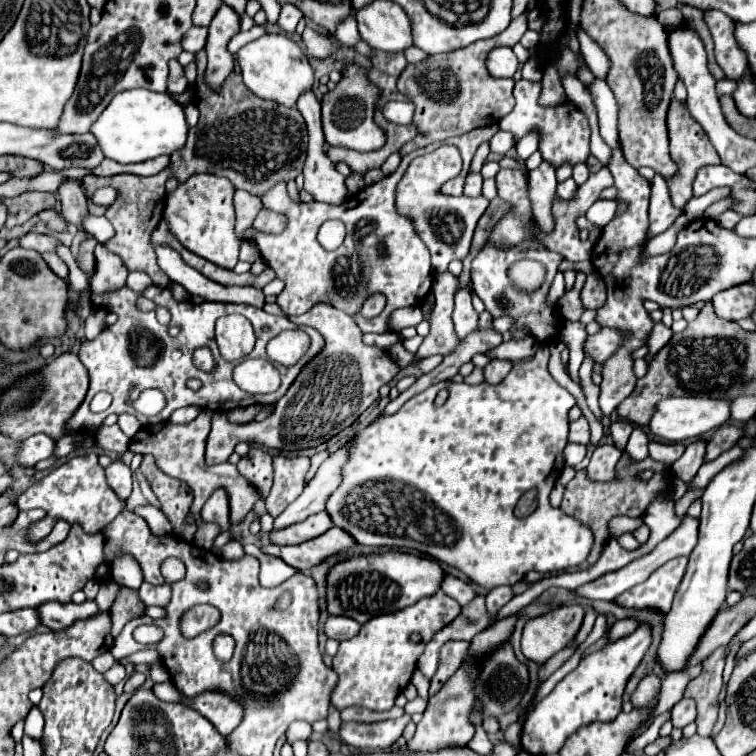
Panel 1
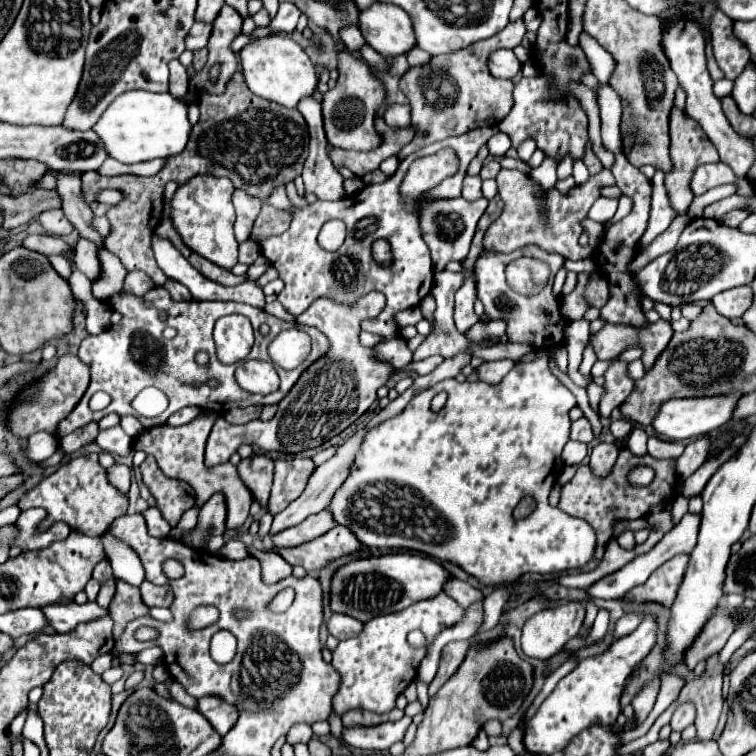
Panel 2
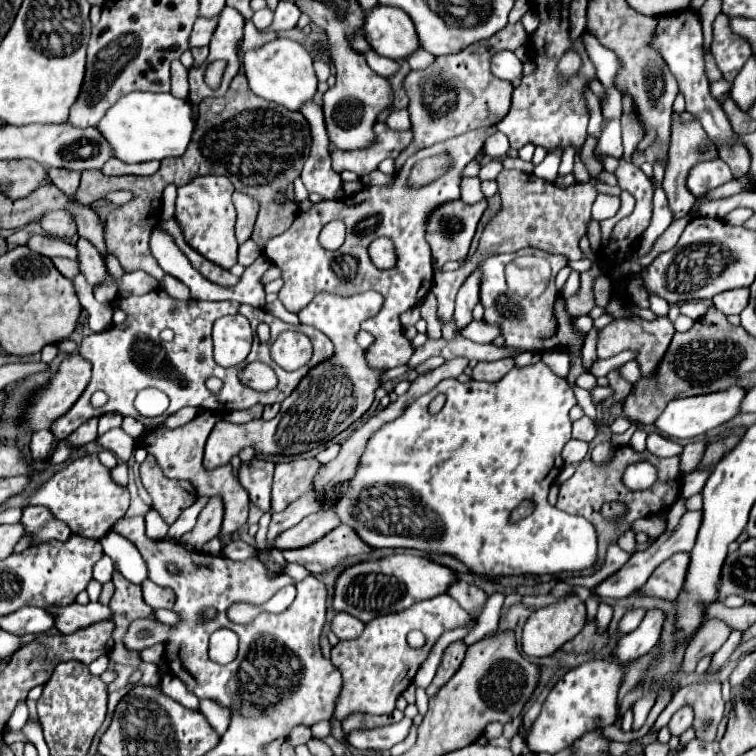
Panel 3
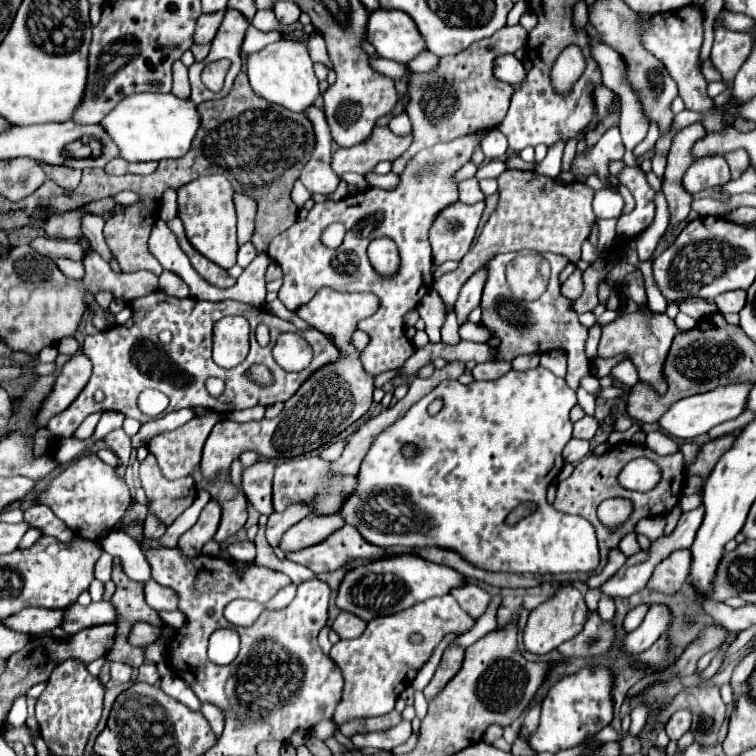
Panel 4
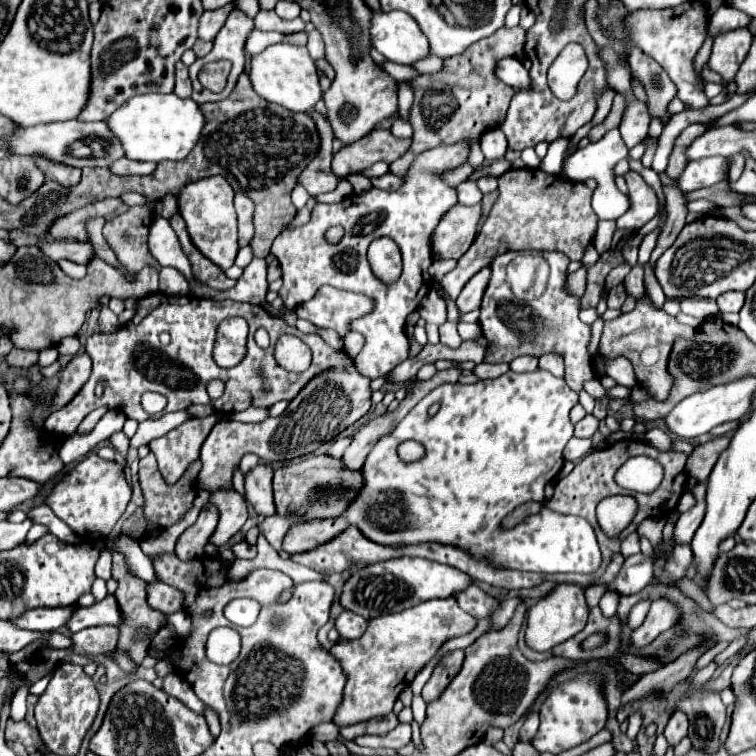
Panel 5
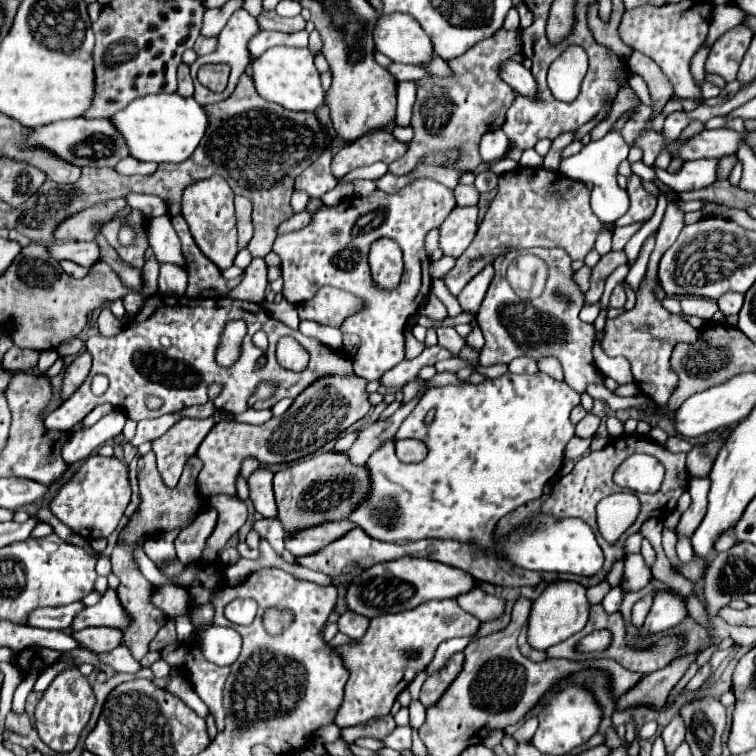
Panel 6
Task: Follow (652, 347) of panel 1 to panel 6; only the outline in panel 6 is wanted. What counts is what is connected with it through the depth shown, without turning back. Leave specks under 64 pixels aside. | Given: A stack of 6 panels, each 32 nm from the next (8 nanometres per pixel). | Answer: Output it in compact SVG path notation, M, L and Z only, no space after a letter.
M668 204L666 214L662 218L662 224L660 224L658 234L656 234L656 246L650 254L646 276L644 276L644 280L636 292L636 306L614 320L608 320L606 328L604 328L606 334L602 340L602 348L608 356L624 356L630 362L634 382L638 384L638 388L660 406L668 404L668 400L670 400L670 396L678 384L678 376L676 376L676 372L672 372L672 366L670 366L670 356L672 356L676 344L680 344L680 342L696 344L704 338L702 330L688 324L682 314L670 314L662 306L662 302L656 298L656 288L660 288L660 282L656 276L658 262L660 262L660 256L664 256L664 252L676 242L680 230L684 228L682 216L684 216L684 212L680 212L676 206Z

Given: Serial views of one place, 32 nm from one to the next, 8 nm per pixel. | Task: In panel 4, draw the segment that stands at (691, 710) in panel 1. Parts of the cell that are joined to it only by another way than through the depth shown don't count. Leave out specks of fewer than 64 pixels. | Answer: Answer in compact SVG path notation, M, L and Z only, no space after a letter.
M678 710L678 712L672 714L672 718L668 720L668 724L666 724L664 730L666 730L666 734L668 734L670 740L680 740L688 732L690 722L692 722L690 712L688 710Z

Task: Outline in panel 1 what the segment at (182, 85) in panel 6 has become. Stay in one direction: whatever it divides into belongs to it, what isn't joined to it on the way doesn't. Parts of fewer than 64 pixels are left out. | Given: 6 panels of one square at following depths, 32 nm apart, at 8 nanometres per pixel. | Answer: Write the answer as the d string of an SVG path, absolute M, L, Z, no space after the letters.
M170 60L170 76L168 76L168 92L170 94L182 94L188 88L188 80L184 76L184 68L178 60Z

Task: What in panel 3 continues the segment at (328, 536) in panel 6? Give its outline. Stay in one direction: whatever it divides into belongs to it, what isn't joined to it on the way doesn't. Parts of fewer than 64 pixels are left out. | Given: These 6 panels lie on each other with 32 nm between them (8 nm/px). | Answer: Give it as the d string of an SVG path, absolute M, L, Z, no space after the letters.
M320 510L312 516L306 516L296 528L288 528L282 532L282 536L276 538L276 548L280 550L292 550L292 548L304 548L304 544L312 544L312 540L324 538L332 528L338 528L340 520L336 520L336 512Z

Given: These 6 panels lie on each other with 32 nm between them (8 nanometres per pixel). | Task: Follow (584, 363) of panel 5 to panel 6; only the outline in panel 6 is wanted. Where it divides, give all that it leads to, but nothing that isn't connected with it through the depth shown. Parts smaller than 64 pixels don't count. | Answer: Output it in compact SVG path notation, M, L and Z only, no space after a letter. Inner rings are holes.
M562 248L546 250L546 260L550 264L550 276L548 286L536 300L522 300L510 290L510 284L506 280L506 268L508 262L516 258L516 252L510 252L506 256L498 256L494 260L496 276L486 292L486 298L478 310L478 326L486 338L484 348L480 350L478 364L480 366L492 366L492 364L510 364L518 356L528 356L536 362L540 362L546 356L556 358L562 364L564 378L576 392L586 392L590 384L604 384L604 374L596 368L592 362L592 338L594 338L594 326L586 324L578 318L580 308L584 306L584 292L580 286L572 280L572 258L562 252ZM556 290L564 290L572 296L572 306L562 306L560 298L554 296Z

